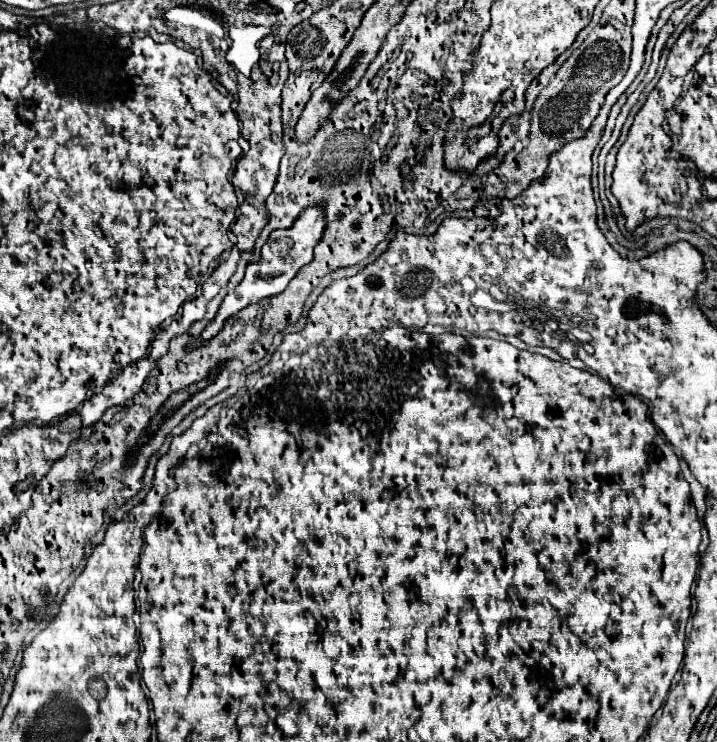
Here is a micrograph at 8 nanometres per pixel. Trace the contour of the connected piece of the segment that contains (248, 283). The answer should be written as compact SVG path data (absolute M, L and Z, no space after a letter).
M308 207L300 213L300 217L294 221L292 227L288 229L280 229L280 231L272 231L270 239L266 241L266 245L262 247L262 257L258 263L250 263L248 269L246 269L246 275L242 279L242 283L228 291L228 295L224 297L220 309L218 309L218 315L206 325L206 329L202 331L200 339L202 343L214 339L226 325L226 321L230 317L234 317L240 309L252 305L252 303L258 303L262 299L268 299L268 297L274 297L276 293L282 293L288 283L292 281L292 277L296 277L296 273L308 265L312 261L312 253L314 253L314 247L322 241L322 233L326 229L326 213L322 207Z

